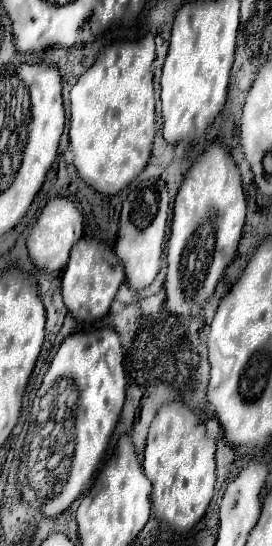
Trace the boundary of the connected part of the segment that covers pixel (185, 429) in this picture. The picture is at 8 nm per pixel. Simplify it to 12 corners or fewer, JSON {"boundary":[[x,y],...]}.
{"boundary":[[181,402],[159,408],[143,470],[175,530],[201,520],[215,440]]}

